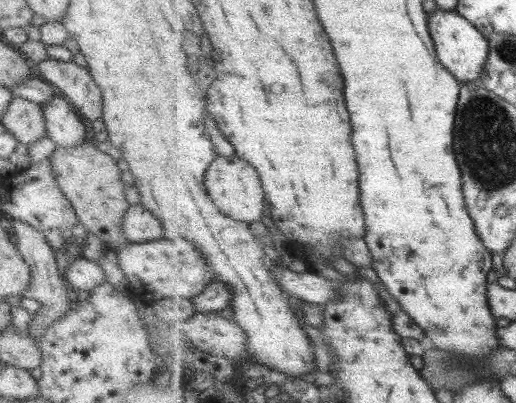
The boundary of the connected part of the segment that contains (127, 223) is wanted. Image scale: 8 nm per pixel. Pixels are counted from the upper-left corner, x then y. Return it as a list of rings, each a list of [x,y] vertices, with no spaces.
[[[130,205],[120,221],[120,230],[128,243],[143,243],[161,238],[161,224],[142,205]]]

